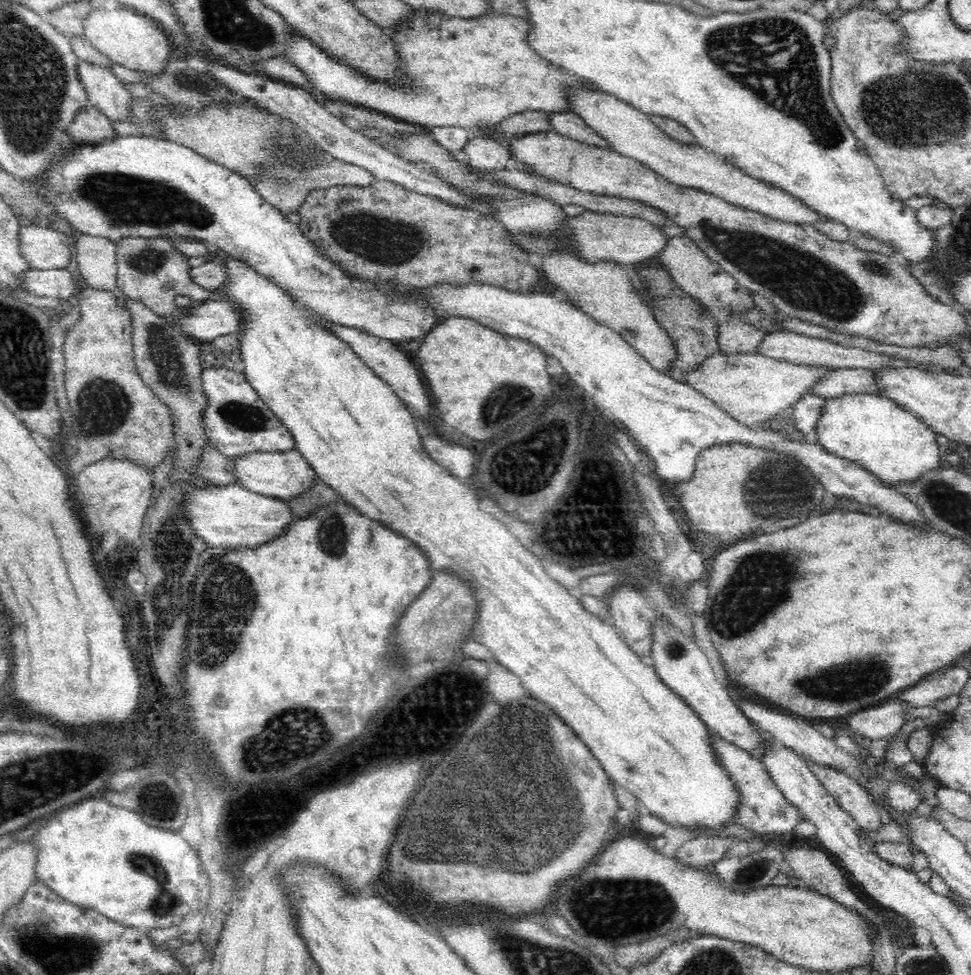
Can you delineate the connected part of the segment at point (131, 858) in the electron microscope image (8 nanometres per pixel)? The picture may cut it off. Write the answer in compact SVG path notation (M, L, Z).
M92 796L92 798L84 798L82 801L72 804L66 810L56 813L54 818L46 822L46 824L39 823L37 833L31 840L37 848L37 863L35 866L35 874L38 881L43 881L50 890L53 890L58 896L64 898L72 905L80 906L95 910L98 914L107 916L110 920L118 922L118 924L126 925L136 928L142 932L146 932L151 928L169 928L179 925L184 916L188 916L190 912L206 912L206 904L201 900L199 893L200 880L204 874L201 867L201 862L198 859L197 852L190 847L186 840L182 840L180 834L176 834L173 830L160 829L146 824L139 816L132 810L122 807L112 806L106 799L99 796Z

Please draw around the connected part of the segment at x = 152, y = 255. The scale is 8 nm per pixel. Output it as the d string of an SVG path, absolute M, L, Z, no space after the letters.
M126 237L115 242L117 254L117 288L128 298L139 300L152 312L161 317L175 315L176 296L188 296L195 301L208 301L214 294L213 289L206 289L192 279L188 263L189 257L172 245L170 237Z

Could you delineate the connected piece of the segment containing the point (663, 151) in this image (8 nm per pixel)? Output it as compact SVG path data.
M571 89L567 91L567 98L572 112L582 117L586 125L602 136L610 144L610 150L642 162L675 185L703 190L722 198L725 202L779 221L812 225L816 221L831 220L812 211L791 194L742 172L723 156L710 152L697 143L686 145L668 137L654 125L649 115L613 95L595 89Z

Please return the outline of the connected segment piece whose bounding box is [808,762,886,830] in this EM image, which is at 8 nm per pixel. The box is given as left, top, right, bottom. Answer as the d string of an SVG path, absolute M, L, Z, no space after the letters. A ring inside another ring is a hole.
M808 762L816 778L826 787L842 810L849 812L855 822L865 830L878 830L885 821L883 811L867 790L843 770Z

